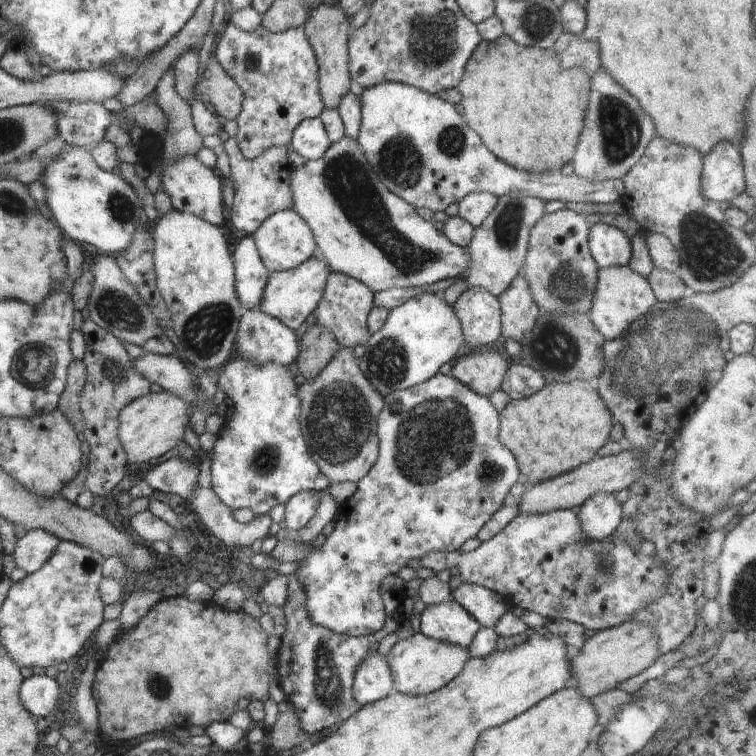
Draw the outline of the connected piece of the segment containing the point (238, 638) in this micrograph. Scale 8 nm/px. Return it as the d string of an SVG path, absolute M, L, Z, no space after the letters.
M184 594L160 599L136 626L121 631L100 661L92 686L100 730L113 742L125 743L158 730L168 734L178 726L206 728L213 722L228 721L240 698L265 703L270 698L270 684L281 680L278 662L266 647L268 638L260 623L243 610L226 610L212 601L196 602Z

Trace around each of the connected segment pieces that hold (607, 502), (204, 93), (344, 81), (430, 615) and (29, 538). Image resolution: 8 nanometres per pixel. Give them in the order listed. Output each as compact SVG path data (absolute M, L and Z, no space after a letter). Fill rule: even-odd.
M598 493L589 498L577 514L585 536L593 541L612 536L623 515L622 505L614 493Z
M213 55L197 83L195 96L205 105L211 102L214 112L228 121L234 120L240 114L244 102L242 89Z
M337 4L318 5L307 11L306 22L302 25L308 42L312 45L319 66L319 91L326 109L338 108L342 97L350 91L349 73L349 26L348 18Z
M454 599L427 606L420 616L422 634L468 648L481 624Z
M44 529L29 530L22 538L17 539L13 552L14 564L27 574L36 572L54 554L59 545L59 538Z

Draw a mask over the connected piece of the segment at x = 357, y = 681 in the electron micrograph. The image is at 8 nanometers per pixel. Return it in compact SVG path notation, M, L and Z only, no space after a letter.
M376 651L358 665L353 680L353 697L361 707L394 690L394 677L385 655Z

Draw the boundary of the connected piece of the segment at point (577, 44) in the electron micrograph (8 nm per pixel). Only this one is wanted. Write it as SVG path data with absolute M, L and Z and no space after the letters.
M564 31L551 49L565 69L582 67L591 77L601 67L598 41L582 40L581 34Z

